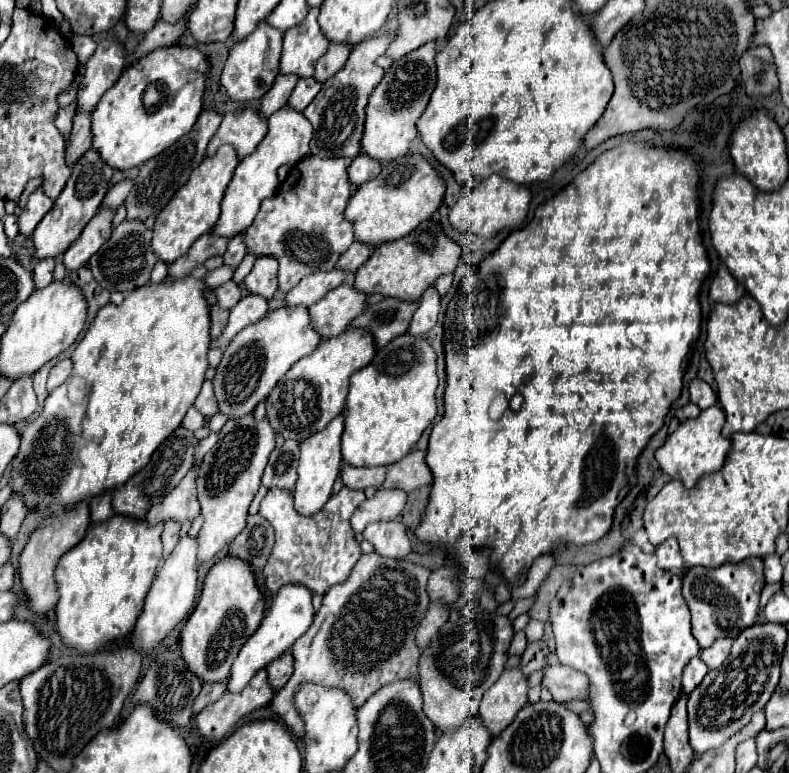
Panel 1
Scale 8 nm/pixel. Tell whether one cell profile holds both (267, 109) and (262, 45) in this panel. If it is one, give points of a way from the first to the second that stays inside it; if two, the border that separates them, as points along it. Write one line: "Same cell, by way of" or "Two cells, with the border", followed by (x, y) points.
Two cells, with the border (262, 99), (262, 96), (265, 96), (266, 92), (270, 91), (270, 88), (274, 85), (274, 82), (277, 80), (279, 74)

